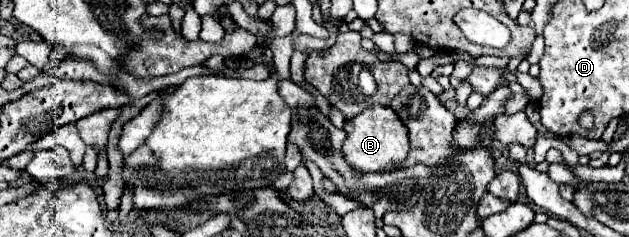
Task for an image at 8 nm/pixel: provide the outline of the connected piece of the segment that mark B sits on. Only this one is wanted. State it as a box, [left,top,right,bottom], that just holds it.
[342,105,410,173]

